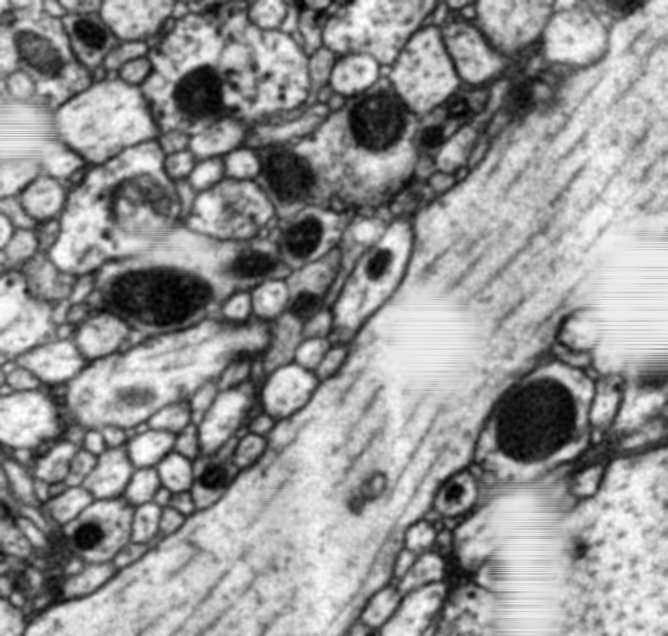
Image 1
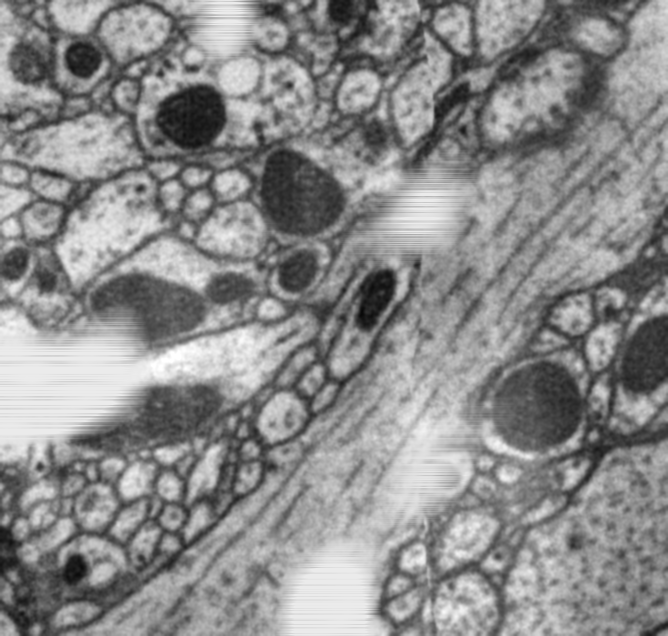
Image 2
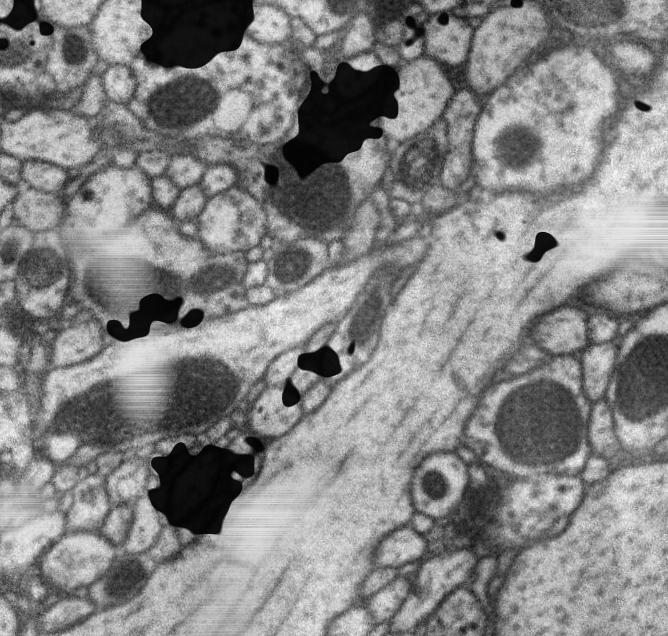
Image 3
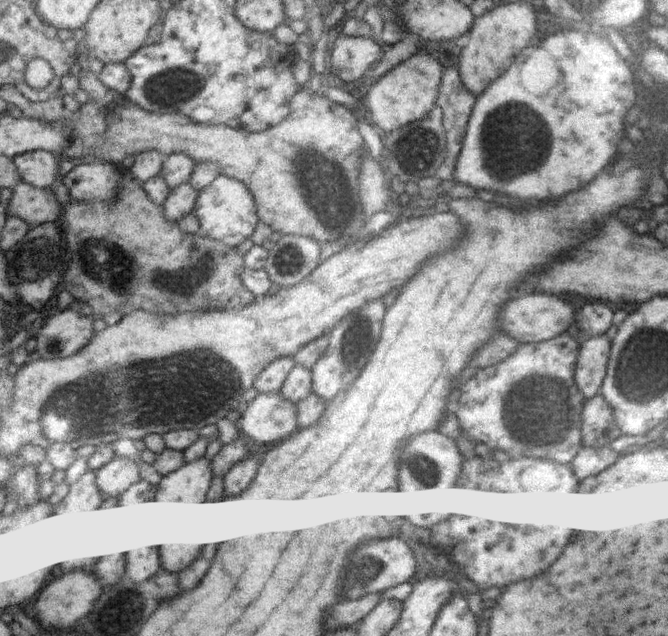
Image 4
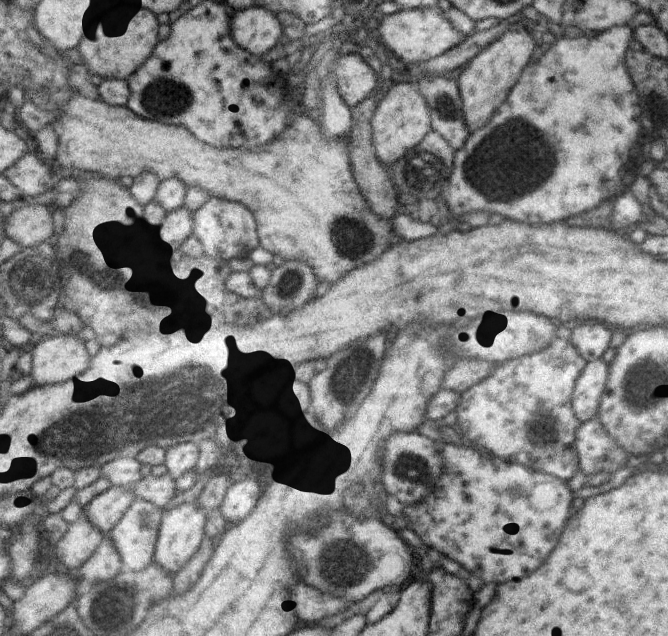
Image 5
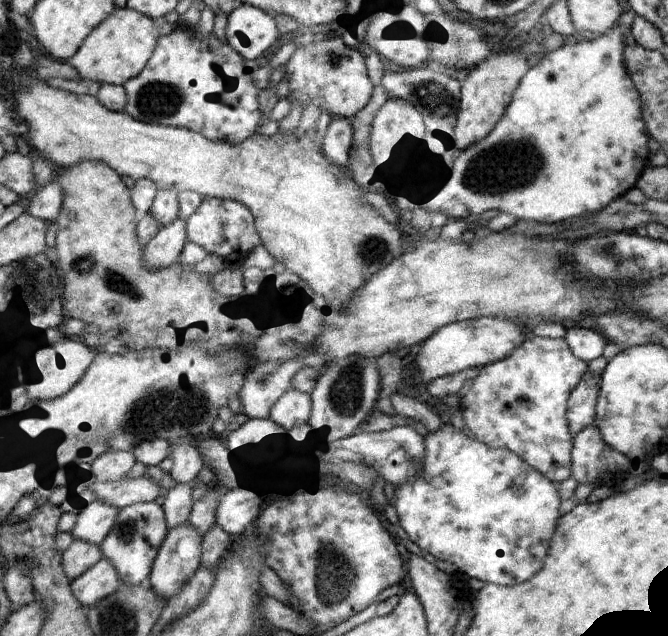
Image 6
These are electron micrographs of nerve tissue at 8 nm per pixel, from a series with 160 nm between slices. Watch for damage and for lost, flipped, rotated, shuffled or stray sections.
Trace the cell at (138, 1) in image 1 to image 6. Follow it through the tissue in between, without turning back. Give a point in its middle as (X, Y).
(116, 52)

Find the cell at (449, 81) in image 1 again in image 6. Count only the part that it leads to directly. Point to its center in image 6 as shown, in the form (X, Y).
(398, 129)

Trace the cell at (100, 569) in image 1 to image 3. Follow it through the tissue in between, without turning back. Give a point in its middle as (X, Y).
(67, 612)

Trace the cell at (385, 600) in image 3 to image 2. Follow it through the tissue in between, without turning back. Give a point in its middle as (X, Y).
(400, 610)

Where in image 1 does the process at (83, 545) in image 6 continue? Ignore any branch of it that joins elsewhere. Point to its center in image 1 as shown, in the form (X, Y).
(114, 471)

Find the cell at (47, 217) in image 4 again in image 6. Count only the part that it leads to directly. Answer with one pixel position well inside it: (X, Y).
(23, 239)

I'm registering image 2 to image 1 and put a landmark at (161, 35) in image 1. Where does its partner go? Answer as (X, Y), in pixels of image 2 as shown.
(162, 51)

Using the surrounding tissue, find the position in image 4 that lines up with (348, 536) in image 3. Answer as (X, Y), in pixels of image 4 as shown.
(349, 550)

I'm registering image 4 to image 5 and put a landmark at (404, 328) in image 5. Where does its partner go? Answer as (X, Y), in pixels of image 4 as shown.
(403, 316)

